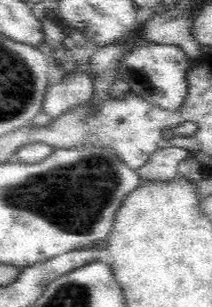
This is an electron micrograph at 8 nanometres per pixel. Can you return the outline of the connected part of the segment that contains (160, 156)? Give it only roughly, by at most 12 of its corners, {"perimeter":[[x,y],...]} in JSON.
{"perimeter":[[179,147],[156,150],[137,174],[145,181],[168,181],[178,164],[192,158]]}

